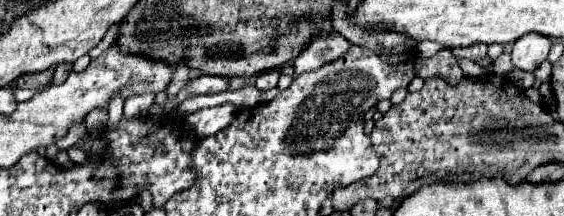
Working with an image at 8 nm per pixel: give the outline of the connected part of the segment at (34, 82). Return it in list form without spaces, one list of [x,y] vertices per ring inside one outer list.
[[[43,70],[37,74],[25,74],[21,78],[17,78],[17,88],[33,88],[33,90],[41,90],[45,88],[53,78],[53,70]]]

